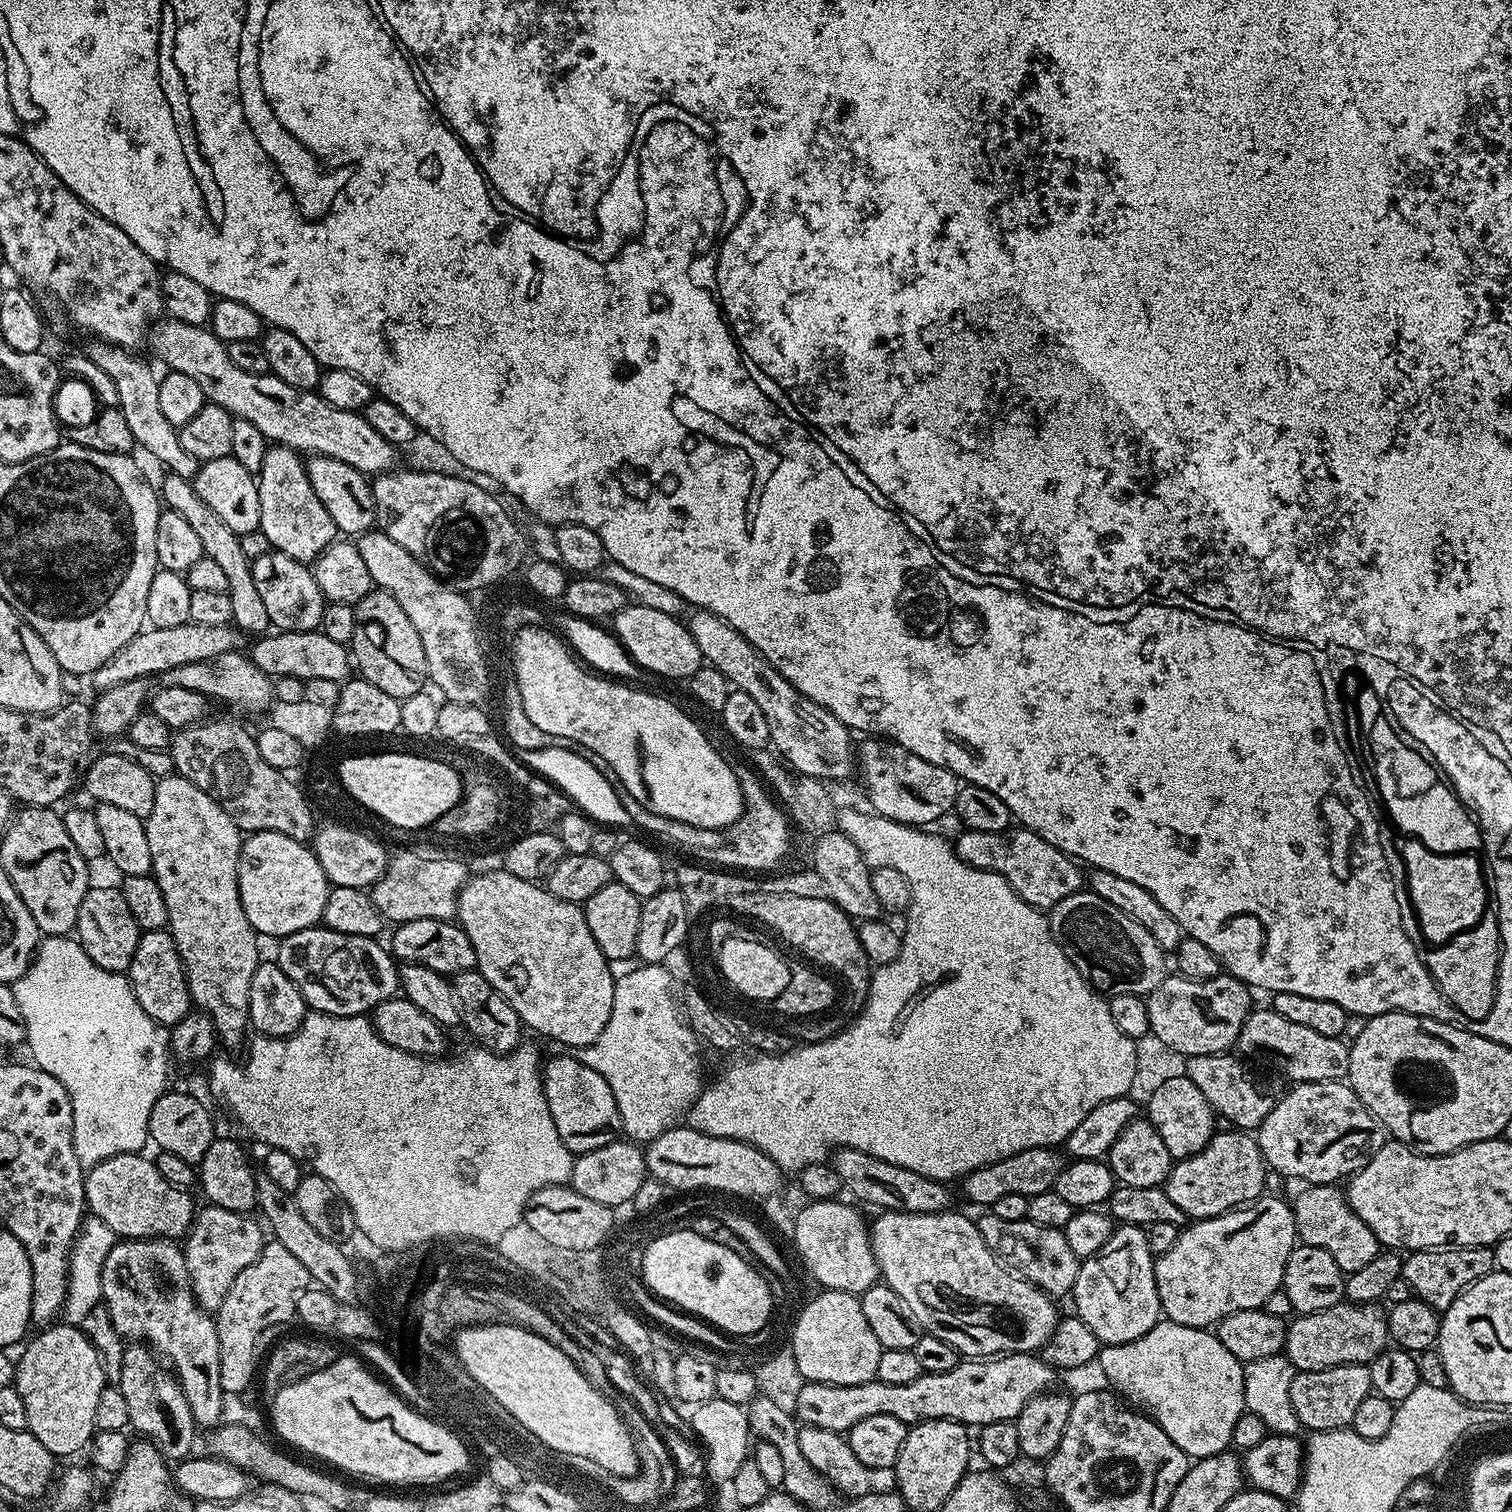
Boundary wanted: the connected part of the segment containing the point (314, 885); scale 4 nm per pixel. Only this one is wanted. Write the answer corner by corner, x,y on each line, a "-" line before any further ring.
253,832
243,837
240,846
238,890
252,929
261,937
283,938
323,921
330,885
316,853
305,841
277,832

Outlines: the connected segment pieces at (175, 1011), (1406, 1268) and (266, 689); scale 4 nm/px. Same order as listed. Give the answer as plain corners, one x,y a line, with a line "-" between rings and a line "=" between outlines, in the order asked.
167,930
140,933
140,941
134,950
134,958
126,975
132,983
134,998
138,998
140,1011
150,1014
150,1018
154,1018
160,1024
176,1024
182,1018
186,1018
186,1014
193,1007
184,963
178,954
172,933
=
1491,1247
1482,1248
1424,1248
1420,1252
1408,1252
1402,1260
1402,1275
1410,1286
1413,1297
1425,1300
1431,1308
1443,1310
1483,1276
1489,1276
1496,1268
1496,1253
=
243,651
218,654
218,658
206,662
190,662
186,666
178,666
165,672
162,677
164,684
176,684
191,692
202,694
205,698
212,696
216,700
226,700
230,704
241,704
252,712
260,712
274,700
274,680
267,676

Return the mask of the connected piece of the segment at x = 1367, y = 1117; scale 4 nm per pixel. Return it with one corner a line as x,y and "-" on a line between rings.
1296,1082
1291,1087
1280,1101
1273,1103
1270,1114
1266,1114
1255,1133
1269,1169
1309,1185
1336,1184
1366,1166
1368,1159
1386,1143
1383,1126
1346,1082

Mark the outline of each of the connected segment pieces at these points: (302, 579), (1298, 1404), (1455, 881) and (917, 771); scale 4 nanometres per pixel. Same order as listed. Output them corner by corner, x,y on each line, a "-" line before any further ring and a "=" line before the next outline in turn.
270,550
252,560
254,586
270,614
270,625
282,632
314,632
321,627
326,605
316,573
309,565
290,558
290,554
=
1347,1364
1326,1370
1297,1372
1290,1382
1290,1406
1296,1415
1297,1425
1308,1427
1312,1432
1339,1432
1354,1422
1354,1413
1362,1400
1372,1392
1370,1370
1366,1364
=
1414,845
1414,856
1420,860
1422,866
1414,868
1426,868
1428,876
1432,876
1436,882
1444,882
1444,886
1450,888
1454,896
1434,896
1434,898
1420,898
1415,896
1410,901
1411,907
1416,908
1416,920
1420,923
1420,932
1429,941
1429,945
1448,944
1452,937
1472,928
1480,921
1480,915
1484,913
1486,901
1484,891
1486,885
1478,878
1476,864
1472,860
1440,860
1440,856
1428,856
1428,852
=
889,743
888,752
876,744
868,744
858,752
858,776
868,791
868,800
876,815
885,816
899,824
932,826
935,820
951,813
956,806
956,795
961,781
950,769
934,766
918,758
901,744

